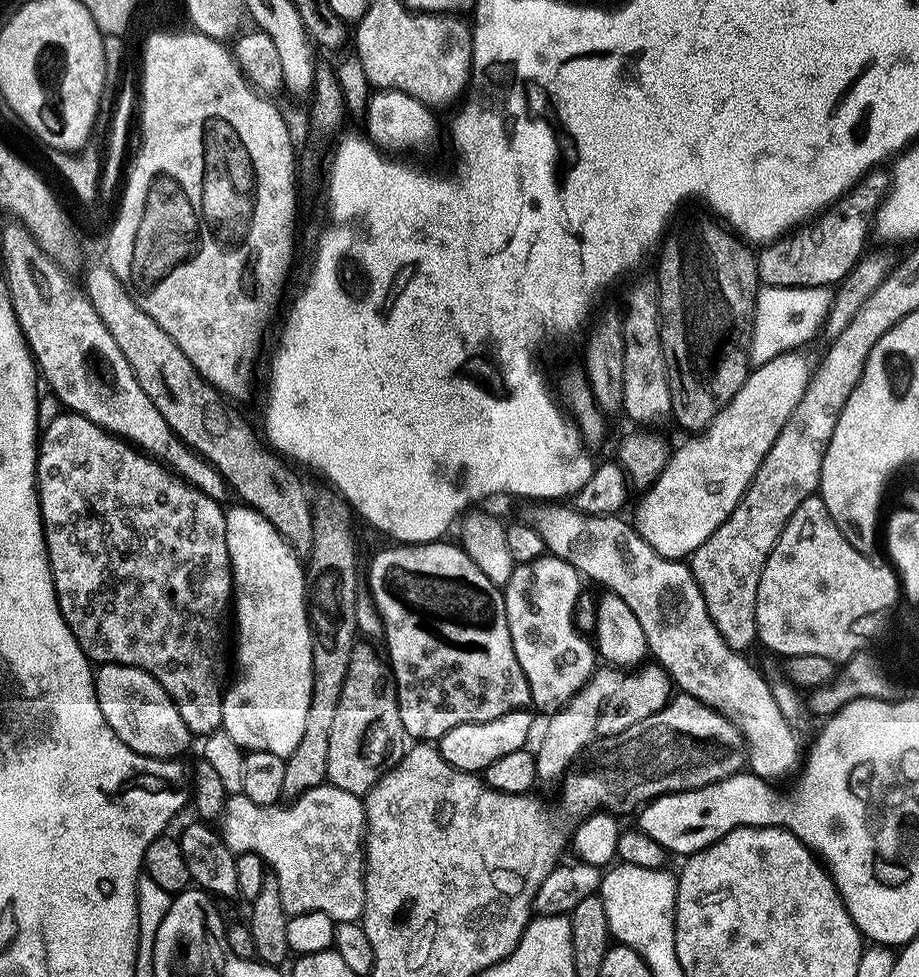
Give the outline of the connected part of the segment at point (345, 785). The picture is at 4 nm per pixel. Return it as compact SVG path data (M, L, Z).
M357 643L350 658L350 670L346 670L342 698L338 698L334 727L330 730L327 783L361 798L367 797L384 775L392 739L401 731L400 699L396 696L394 677L385 657L376 652L370 643Z

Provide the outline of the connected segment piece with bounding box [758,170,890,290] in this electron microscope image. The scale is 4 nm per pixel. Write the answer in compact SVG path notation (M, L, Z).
M877 170L872 175L865 176L823 216L797 228L784 239L767 245L758 256L761 285L766 288L829 290L843 285L845 278L860 265L869 251L868 239L873 239L876 216L887 200L889 191L889 173Z

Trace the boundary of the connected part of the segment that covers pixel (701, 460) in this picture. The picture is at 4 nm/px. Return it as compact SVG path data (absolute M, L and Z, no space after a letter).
M803 351L788 352L785 356L774 358L774 362L769 364L761 364L748 377L746 386L742 386L742 390L738 392L734 398L734 402L730 402L730 406L726 410L722 410L722 414L718 414L718 418L714 418L714 422L705 429L704 432L693 435L688 441L681 446L680 449L671 453L668 465L664 468L664 473L658 478L658 482L647 492L639 497L640 505L636 508L636 520L634 519L634 527L639 532L640 537L649 544L654 551L662 558L667 560L687 561L700 547L715 534L721 526L730 518L730 514L734 514L736 507L742 502L742 498L747 494L748 488L754 482L754 478L758 474L758 470L762 466L762 462L766 458L766 454L770 454L770 450L774 446L774 442L778 442L778 434L782 434L782 430L786 426L786 422L790 422L790 418L794 414L794 410L798 406L798 402L802 402L802 394L806 394L808 384L812 381L814 371L813 361L808 361L804 357Z

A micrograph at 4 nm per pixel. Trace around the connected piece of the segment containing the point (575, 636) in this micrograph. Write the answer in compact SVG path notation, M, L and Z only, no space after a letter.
M545 554L541 560L517 564L510 582L502 588L514 654L530 682L531 707L537 713L545 712L548 718L561 712L598 671L598 649L576 625L576 610L582 599L580 584L577 568Z

